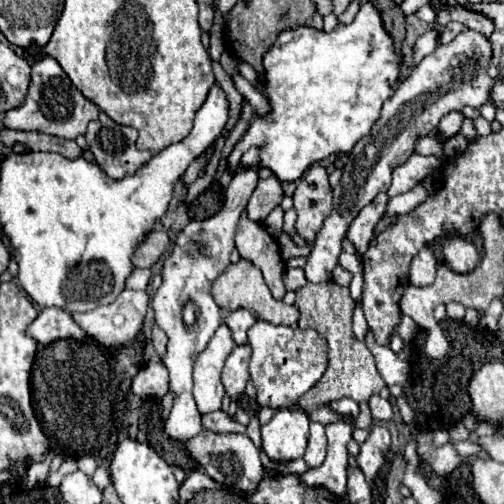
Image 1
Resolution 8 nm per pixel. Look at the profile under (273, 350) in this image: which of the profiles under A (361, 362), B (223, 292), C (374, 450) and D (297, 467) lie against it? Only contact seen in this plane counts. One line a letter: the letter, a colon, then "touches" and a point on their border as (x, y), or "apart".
A: touches (326, 357)
B: touches (275, 324)
C: apart
D: apart

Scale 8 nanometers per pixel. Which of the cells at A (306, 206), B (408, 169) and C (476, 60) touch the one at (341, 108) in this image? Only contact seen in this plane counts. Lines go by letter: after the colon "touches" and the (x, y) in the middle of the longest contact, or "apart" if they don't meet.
A: touches (306, 169)
B: apart
C: touches (374, 123)

